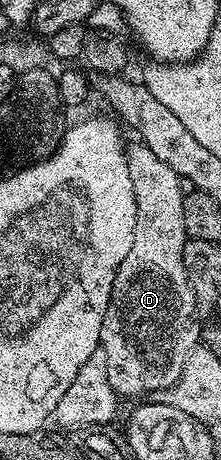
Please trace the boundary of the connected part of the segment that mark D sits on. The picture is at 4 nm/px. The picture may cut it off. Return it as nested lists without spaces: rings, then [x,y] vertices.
[[[133,142],[128,145],[127,148],[127,166],[131,170],[131,186],[135,186],[135,206],[137,207],[137,223],[138,227],[135,230],[135,242],[131,242],[131,250],[127,254],[127,258],[123,258],[123,262],[119,266],[119,270],[115,274],[115,282],[113,283],[113,289],[111,290],[111,298],[109,299],[109,305],[107,306],[107,314],[103,318],[103,326],[101,327],[101,343],[99,347],[103,350],[107,350],[107,374],[111,381],[111,386],[117,391],[118,397],[125,398],[125,396],[141,396],[137,398],[145,398],[145,396],[150,392],[150,394],[156,394],[159,392],[164,392],[165,389],[171,387],[174,382],[181,377],[183,374],[183,366],[187,366],[187,358],[191,358],[191,354],[199,346],[199,341],[201,339],[201,323],[197,321],[197,307],[195,306],[195,294],[193,293],[193,287],[189,285],[189,279],[187,278],[187,270],[185,269],[185,263],[183,262],[183,246],[186,242],[185,227],[183,226],[183,202],[185,201],[186,193],[181,192],[181,187],[183,187],[183,181],[179,174],[175,174],[175,170],[171,170],[171,166],[167,166],[167,162],[162,162],[155,153],[153,153],[146,144],[140,142]]]

